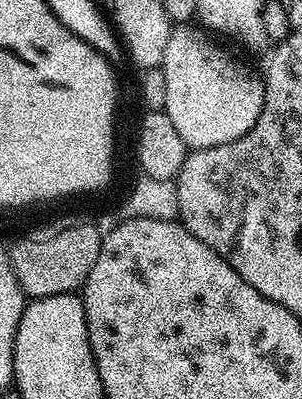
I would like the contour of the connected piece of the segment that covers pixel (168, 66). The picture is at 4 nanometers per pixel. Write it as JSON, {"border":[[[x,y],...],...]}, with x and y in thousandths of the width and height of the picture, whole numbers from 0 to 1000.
{"border":[[[632,68],[583,70],[546,118],[533,165],[546,188],[546,278],[560,298],[573,298],[573,318],[586,318],[586,338],[599,338],[599,348],[636,376],[702,373],[772,358],[788,343],[811,338],[811,328],[825,328],[838,308],[851,308],[851,288],[864,288],[871,266],[874,206],[861,195],[854,203],[811,165],[738,143],[732,125],[695,123],[695,90],[675,88],[656,70],[619,70]]]}

